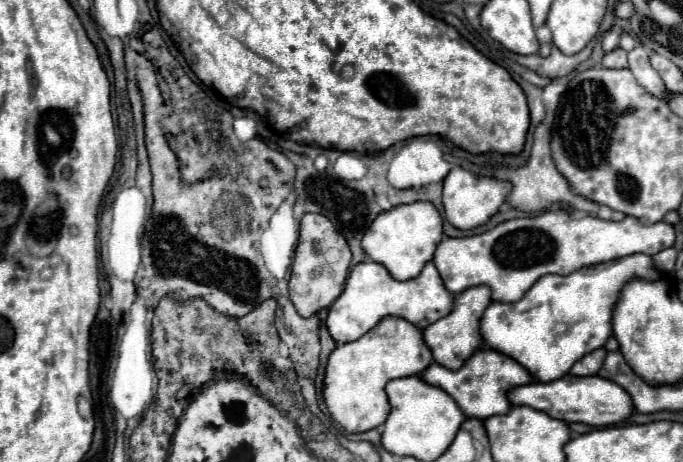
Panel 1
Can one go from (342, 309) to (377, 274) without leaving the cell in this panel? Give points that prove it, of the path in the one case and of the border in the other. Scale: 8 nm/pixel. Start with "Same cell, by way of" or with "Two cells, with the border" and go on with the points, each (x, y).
Same cell, by way of (365, 297)

